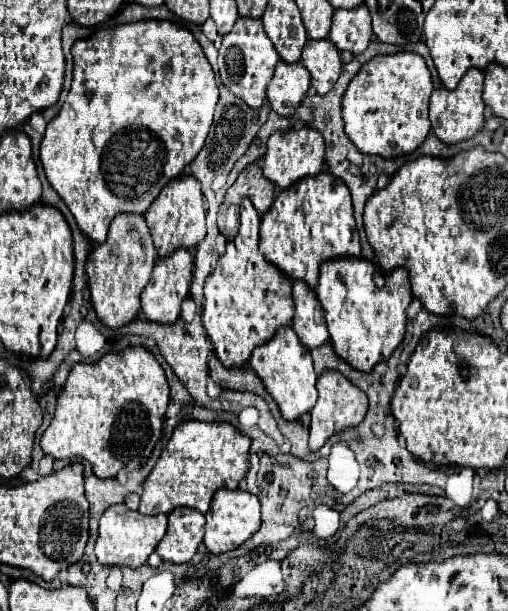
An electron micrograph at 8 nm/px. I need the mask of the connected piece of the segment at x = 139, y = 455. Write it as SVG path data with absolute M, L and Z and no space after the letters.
M130 347L120 353L108 353L96 363L74 363L64 389L58 393L54 417L40 439L40 447L54 459L82 457L90 461L94 475L100 479L116 477L120 469L136 469L146 463L162 433L164 413L168 405L168 381L162 365L146 347Z

